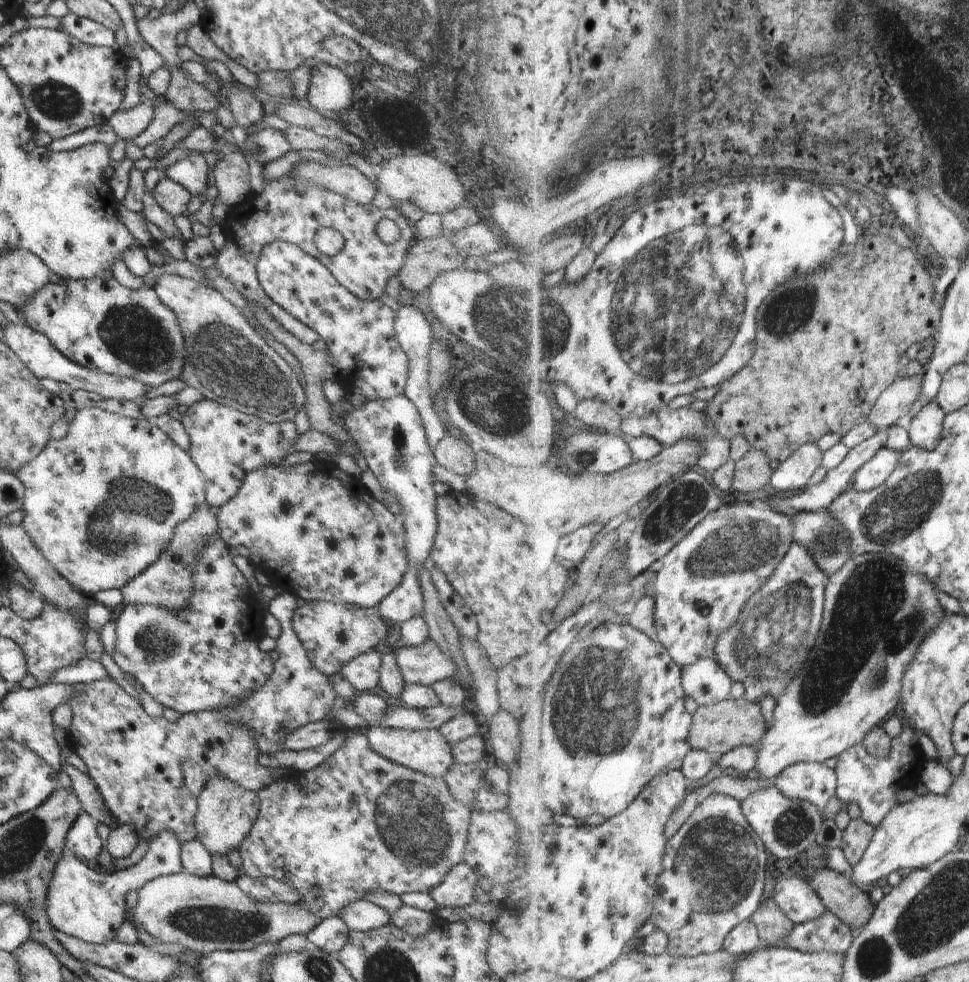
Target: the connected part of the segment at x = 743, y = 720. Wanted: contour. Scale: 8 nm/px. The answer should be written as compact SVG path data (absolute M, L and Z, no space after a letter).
M745 696L701 706L694 715L691 732L693 748L711 752L719 758L742 745L760 748L770 727L761 704L749 701Z

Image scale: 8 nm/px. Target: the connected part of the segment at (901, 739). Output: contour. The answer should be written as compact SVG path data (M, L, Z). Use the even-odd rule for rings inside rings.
M912 725L904 726L902 734L893 739L893 752L889 757L874 756L864 743L849 748L838 758L837 796L847 804L856 802L862 810L862 816L870 824L875 827L882 825L883 820L898 807L898 789L922 782L924 767L930 760L924 756L922 746L918 744L920 735Z

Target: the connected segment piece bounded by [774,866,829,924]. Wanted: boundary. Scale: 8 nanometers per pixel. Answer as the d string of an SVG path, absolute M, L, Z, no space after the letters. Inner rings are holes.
M796 866L798 869L798 874L795 876L781 876L779 879L779 882L775 889L775 897L774 899L776 902L780 905L780 908L784 910L784 912L796 923L807 923L813 920L816 920L817 918L820 918L821 916L824 916L825 913L829 911L827 908L827 905L824 904L824 901L820 898L819 893L816 889L813 888L811 883L807 880L806 874L800 874L799 867Z

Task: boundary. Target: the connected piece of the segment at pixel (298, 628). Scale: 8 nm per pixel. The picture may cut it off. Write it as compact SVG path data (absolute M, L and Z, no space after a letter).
M327 600L305 601L302 606L295 608L292 618L293 631L306 649L312 664L327 677L338 674L340 669L354 657L371 651L381 640L388 639L389 624L379 615L377 607L364 608Z

